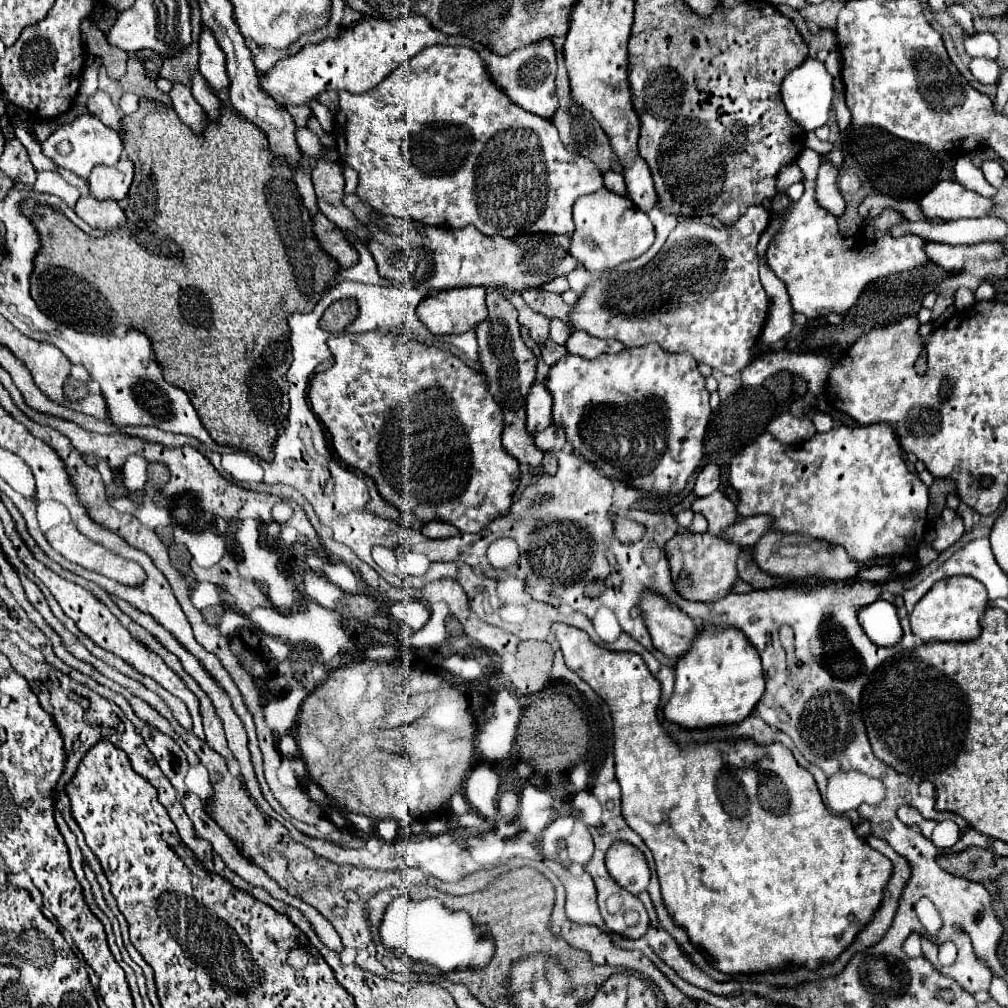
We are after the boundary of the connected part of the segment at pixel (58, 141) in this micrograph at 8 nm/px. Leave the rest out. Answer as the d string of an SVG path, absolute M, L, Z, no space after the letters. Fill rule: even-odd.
M80 115L76 121L60 125L44 143L42 143L42 153L52 159L58 167L68 169L76 173L78 177L88 177L90 171L96 165L114 165L120 159L122 153L122 141L120 135L106 127L98 117L94 115Z

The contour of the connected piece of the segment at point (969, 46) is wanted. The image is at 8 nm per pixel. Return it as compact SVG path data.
M976 33L976 35L964 35L964 47L970 57L998 57L998 41L992 33Z

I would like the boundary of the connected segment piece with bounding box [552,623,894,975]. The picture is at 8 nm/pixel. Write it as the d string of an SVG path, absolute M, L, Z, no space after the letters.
M554 623L552 633L556 641L560 643L560 649L564 653L564 661L568 669L572 669L582 681L586 681L608 705L612 715L612 727L614 727L614 759L616 759L616 781L622 789L622 817L634 829L646 847L654 855L656 873L662 887L662 899L666 905L666 911L670 911L670 917L674 923L678 923L684 931L690 933L692 943L710 955L712 965L730 975L756 975L756 973L782 973L782 971L796 971L800 967L806 967L810 971L818 969L824 963L832 963L840 957L840 953L850 947L856 939L856 935L874 919L874 913L880 909L880 903L884 899L884 889L892 877L892 863L882 853L874 851L866 841L862 841L850 819L840 819L838 815L830 813L826 805L822 803L820 791L816 787L814 777L796 763L792 751L784 747L782 743L772 745L756 745L752 741L736 741L736 743L724 743L714 741L706 745L690 745L690 747L678 747L670 737L666 737L664 727L660 725L656 717L656 709L660 703L660 683L650 675L644 659L636 653L616 653L606 651L598 647L590 637L574 629L570 625Z

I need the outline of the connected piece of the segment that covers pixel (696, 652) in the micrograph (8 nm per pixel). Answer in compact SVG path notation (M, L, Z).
M732 627L710 633L702 629L690 651L678 659L676 685L670 701L664 705L664 717L684 729L706 729L736 725L744 721L764 693L764 673L758 651Z

